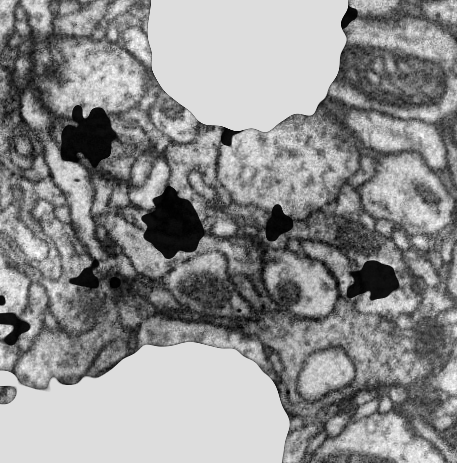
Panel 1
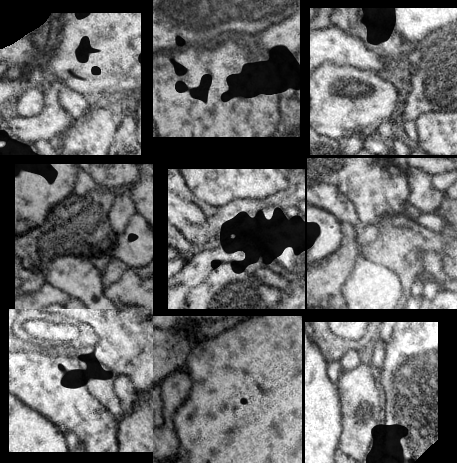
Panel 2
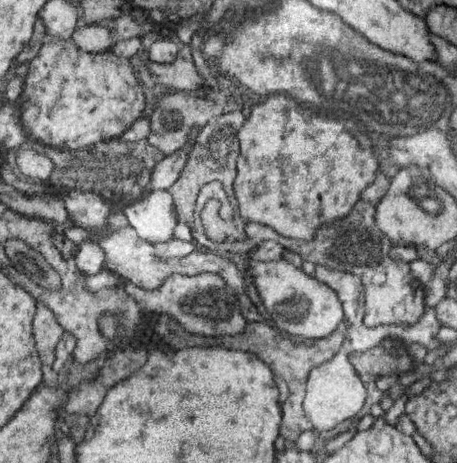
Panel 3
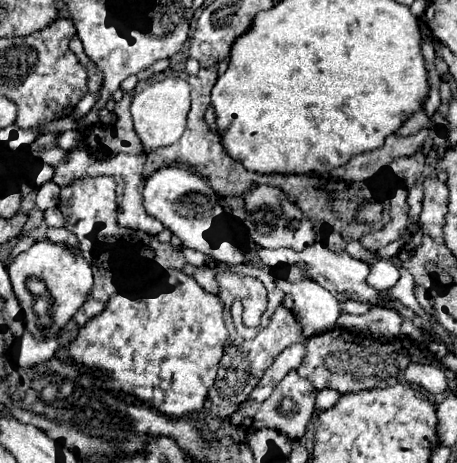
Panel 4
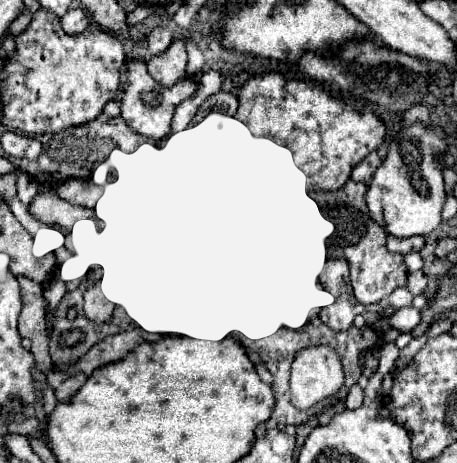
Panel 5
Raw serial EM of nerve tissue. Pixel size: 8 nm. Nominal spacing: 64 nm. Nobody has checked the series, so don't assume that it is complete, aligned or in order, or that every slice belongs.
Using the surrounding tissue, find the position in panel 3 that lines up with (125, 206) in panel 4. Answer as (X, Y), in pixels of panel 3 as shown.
(354, 295)

